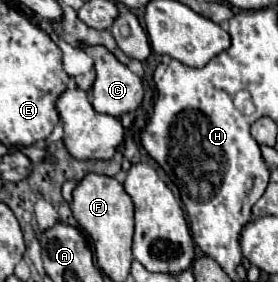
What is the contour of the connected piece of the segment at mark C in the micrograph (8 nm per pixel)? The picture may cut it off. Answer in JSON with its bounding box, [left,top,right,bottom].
[80,45,144,115]

